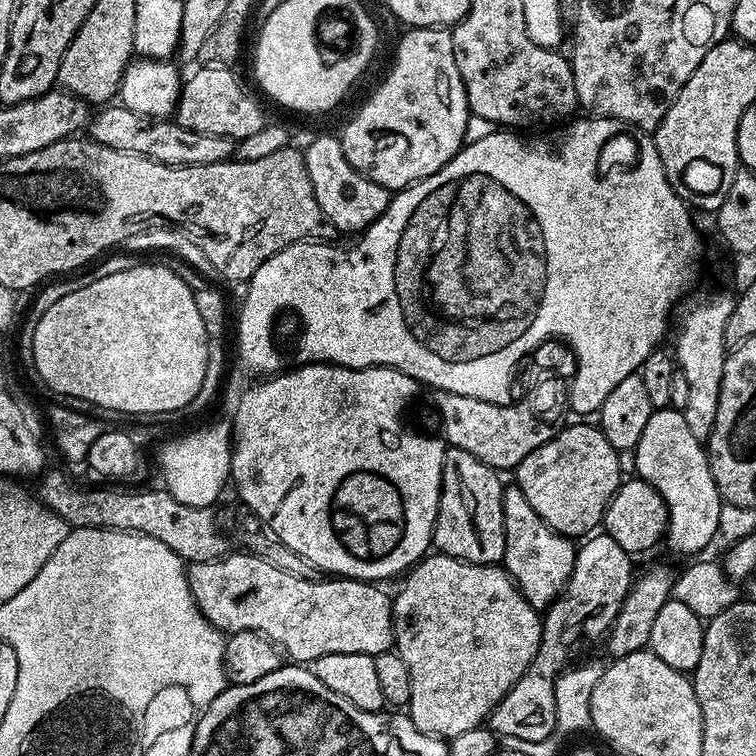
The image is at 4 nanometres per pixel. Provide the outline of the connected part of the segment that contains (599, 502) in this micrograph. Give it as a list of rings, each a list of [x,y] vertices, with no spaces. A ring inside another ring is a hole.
[[[588,422],[576,423],[580,424],[572,424],[569,428],[562,429],[561,432],[559,429],[545,444],[538,446],[538,450],[526,454],[526,458],[522,458],[522,462],[514,469],[515,487],[520,488],[522,494],[526,494],[526,502],[534,506],[536,513],[555,532],[560,532],[569,538],[577,538],[576,536],[580,535],[583,537],[593,531],[591,528],[595,524],[597,527],[603,521],[608,503],[622,483],[620,460],[616,457],[619,456],[617,449],[610,446],[610,442],[604,437],[599,427],[592,425],[591,428]]]

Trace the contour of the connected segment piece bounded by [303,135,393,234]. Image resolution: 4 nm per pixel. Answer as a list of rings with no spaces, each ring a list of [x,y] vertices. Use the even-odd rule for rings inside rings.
[[[320,136],[312,140],[308,148],[303,149],[304,161],[314,186],[314,194],[318,198],[318,206],[322,210],[325,221],[332,224],[340,232],[359,234],[384,213],[390,206],[393,193],[389,189],[378,186],[370,178],[366,178],[350,162],[346,162],[346,154],[342,150],[339,139],[333,136]]]

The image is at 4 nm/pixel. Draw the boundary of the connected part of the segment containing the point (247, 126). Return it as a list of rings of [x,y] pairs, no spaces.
[[[200,66],[192,77],[183,81],[180,101],[176,103],[174,119],[177,124],[202,134],[225,136],[234,141],[250,138],[250,134],[262,130],[266,116],[260,104],[240,85],[238,77],[224,66]]]

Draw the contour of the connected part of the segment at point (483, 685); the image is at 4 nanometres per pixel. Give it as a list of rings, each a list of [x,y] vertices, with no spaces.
[[[428,554],[403,580],[400,593],[392,600],[392,622],[395,651],[410,670],[407,715],[428,736],[453,738],[481,727],[535,660],[540,649],[541,613],[526,602],[500,564],[471,564],[453,556]]]

